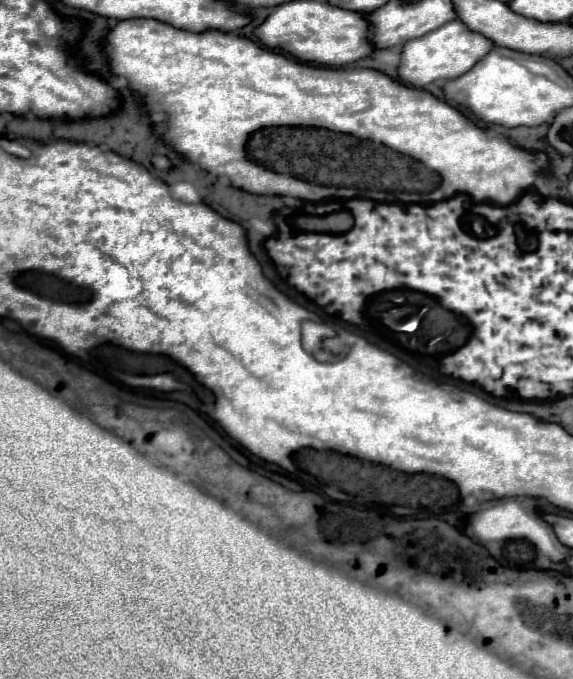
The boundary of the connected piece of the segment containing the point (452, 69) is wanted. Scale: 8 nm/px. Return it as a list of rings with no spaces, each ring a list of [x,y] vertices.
[[[452,20],[422,38],[406,42],[406,46],[402,48],[398,76],[404,84],[412,84],[418,88],[424,88],[426,84],[432,84],[436,80],[454,80],[466,74],[466,70],[472,70],[492,48],[494,42],[490,42],[486,36],[474,34],[462,20]]]

